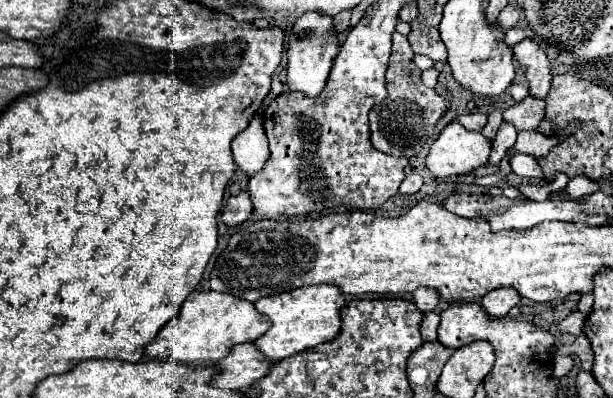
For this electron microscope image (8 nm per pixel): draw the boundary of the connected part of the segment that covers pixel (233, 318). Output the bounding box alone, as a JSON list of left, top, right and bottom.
[146,292,272,364]

